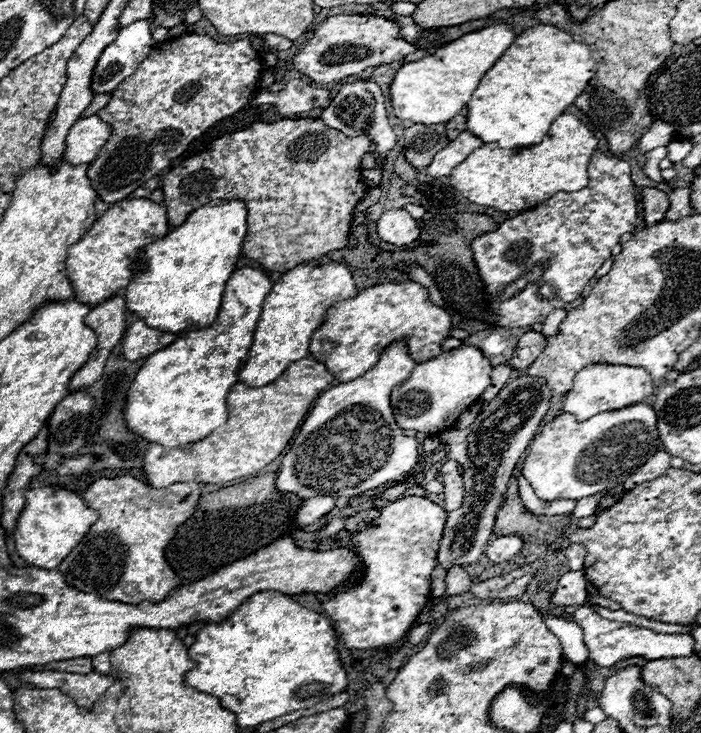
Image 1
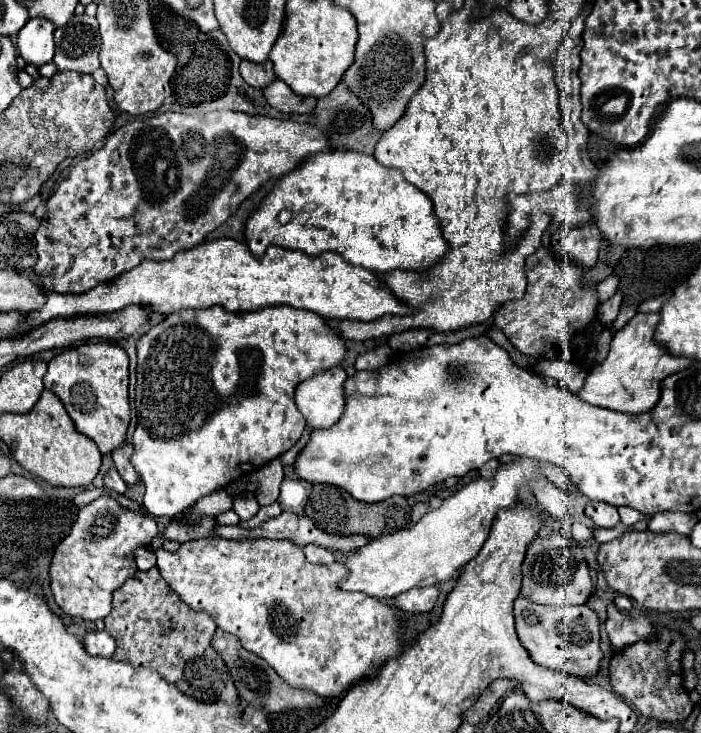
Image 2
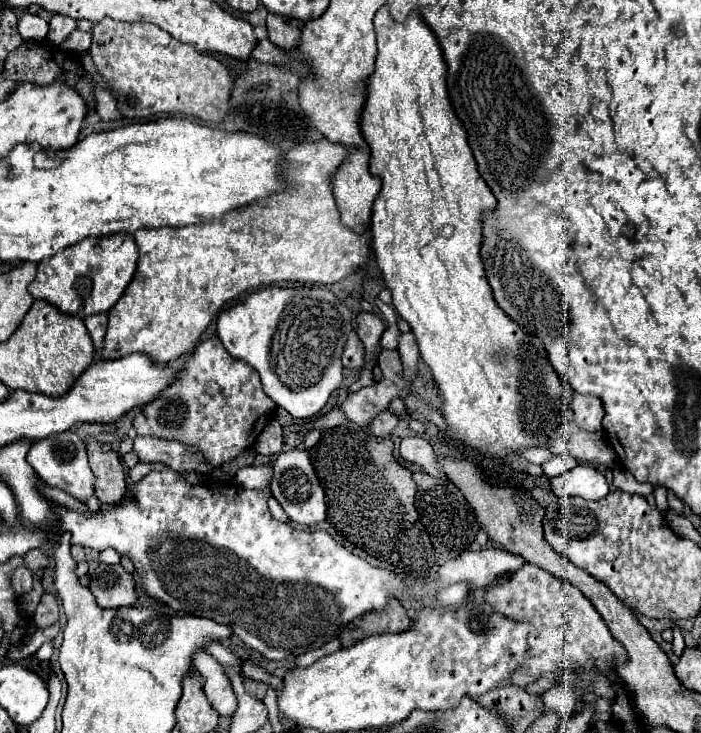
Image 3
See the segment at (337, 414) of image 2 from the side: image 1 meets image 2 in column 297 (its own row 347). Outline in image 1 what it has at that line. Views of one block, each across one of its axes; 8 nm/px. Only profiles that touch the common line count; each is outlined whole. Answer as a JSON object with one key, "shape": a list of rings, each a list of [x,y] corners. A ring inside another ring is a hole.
{"shape":[[[394,342],[380,356],[380,362],[372,370],[368,370],[368,374],[356,378],[356,382],[336,384],[324,394],[320,394],[314,408],[310,410],[304,424],[300,426],[294,444],[282,456],[280,474],[276,476],[276,490],[296,494],[298,498],[304,500],[314,496],[328,496],[328,494],[332,494],[334,498],[338,496],[352,498],[352,496],[362,496],[368,490],[380,488],[382,484],[396,482],[408,470],[412,470],[418,464],[418,442],[416,438],[402,434],[390,406],[392,388],[404,382],[412,374],[412,370],[414,370],[414,360],[410,358],[408,348],[402,342]]]}

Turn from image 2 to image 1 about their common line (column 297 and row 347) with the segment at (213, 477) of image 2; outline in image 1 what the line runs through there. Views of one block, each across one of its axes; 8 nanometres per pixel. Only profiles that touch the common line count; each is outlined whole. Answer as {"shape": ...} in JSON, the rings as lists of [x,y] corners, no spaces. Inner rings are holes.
{"shape":[[[386,282],[360,290],[356,298],[336,302],[332,308],[328,308],[328,314],[320,328],[310,336],[310,356],[322,362],[326,370],[336,378],[336,382],[352,382],[366,374],[372,366],[378,364],[380,354],[386,350],[386,346],[390,346],[396,340],[406,340],[412,352],[412,360],[416,364],[436,358],[442,352],[442,342],[450,336],[454,326],[452,316],[446,310],[434,306],[428,300],[426,292],[428,290],[418,282]]]}

